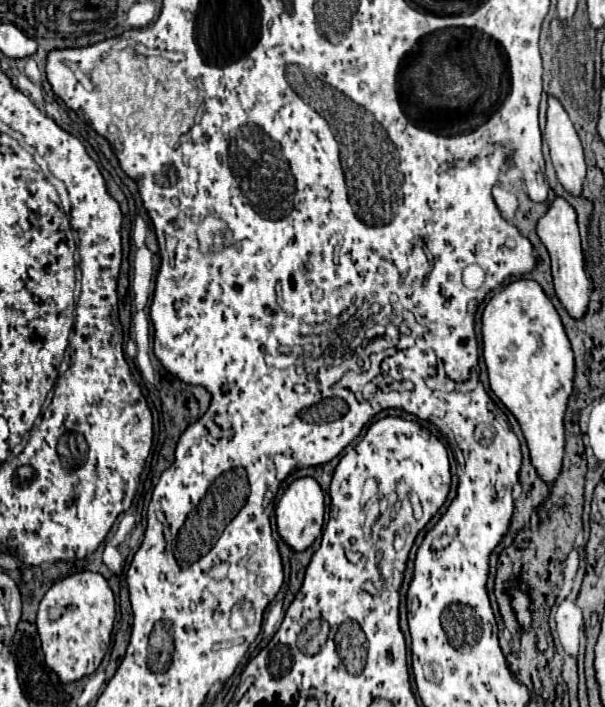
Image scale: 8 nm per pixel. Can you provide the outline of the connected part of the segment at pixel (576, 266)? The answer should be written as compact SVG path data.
M555 198L555 202L549 206L547 214L539 220L537 234L551 254L553 284L555 284L555 294L557 294L561 306L567 310L567 314L571 318L575 318L575 320L583 318L587 312L587 304L589 304L589 278L585 274L585 262L583 262L583 250L581 250L575 210L563 198Z

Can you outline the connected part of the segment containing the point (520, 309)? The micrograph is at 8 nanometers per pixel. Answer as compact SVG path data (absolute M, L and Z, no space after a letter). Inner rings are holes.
M515 280L491 298L491 302L483 312L483 360L487 364L493 394L507 406L507 410L517 418L523 430L531 454L531 464L535 466L539 478L549 486L555 484L563 466L563 452L565 452L563 416L567 410L567 400L573 392L575 366L573 366L573 350L565 334L565 328L559 320L559 314L537 282Z

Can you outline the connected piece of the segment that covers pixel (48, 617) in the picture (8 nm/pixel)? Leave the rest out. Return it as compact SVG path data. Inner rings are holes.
M79 572L55 582L43 596L37 610L37 632L45 664L63 684L89 676L101 664L115 622L115 596L101 574Z

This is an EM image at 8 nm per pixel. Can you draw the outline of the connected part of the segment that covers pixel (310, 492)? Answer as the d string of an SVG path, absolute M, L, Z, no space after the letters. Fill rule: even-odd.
M305 476L305 478L299 478L295 480L281 496L277 508L275 508L275 516L277 516L277 532L279 536L283 538L283 542L295 550L295 552L303 552L307 550L315 540L317 536L321 534L321 528L323 528L323 492L321 492L321 486Z

